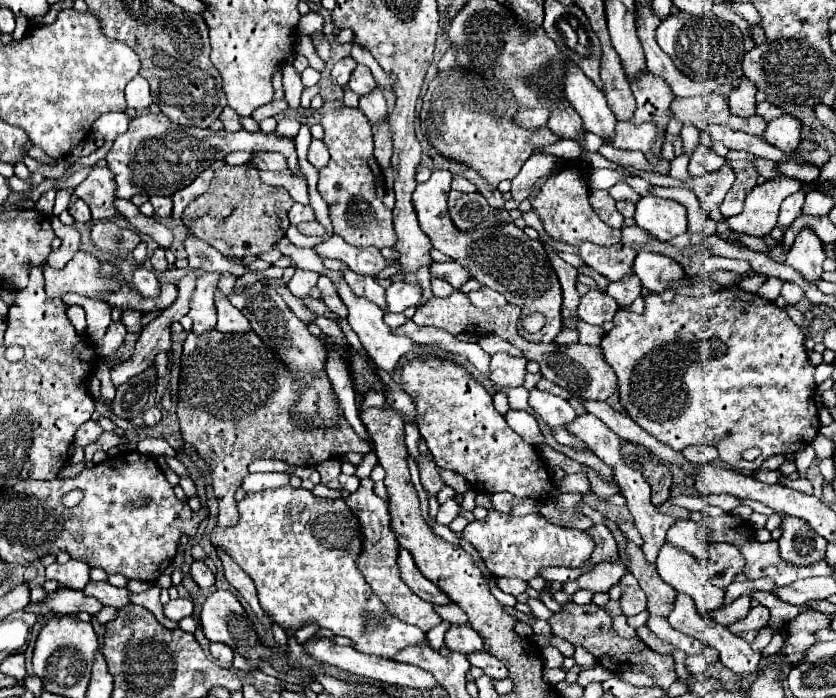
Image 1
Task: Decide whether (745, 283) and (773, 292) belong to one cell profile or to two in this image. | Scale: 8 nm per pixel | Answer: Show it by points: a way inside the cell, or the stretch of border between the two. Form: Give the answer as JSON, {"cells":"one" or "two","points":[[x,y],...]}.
{"cells":"two","points":[[756,294],[758,288],[769,277]]}

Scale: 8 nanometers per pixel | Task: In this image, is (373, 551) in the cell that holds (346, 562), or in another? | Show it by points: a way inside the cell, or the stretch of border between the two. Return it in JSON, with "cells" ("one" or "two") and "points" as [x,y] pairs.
{"cells":"two","points":[[361,527],[365,534],[365,541],[357,565],[358,570],[362,572],[368,583]]}

